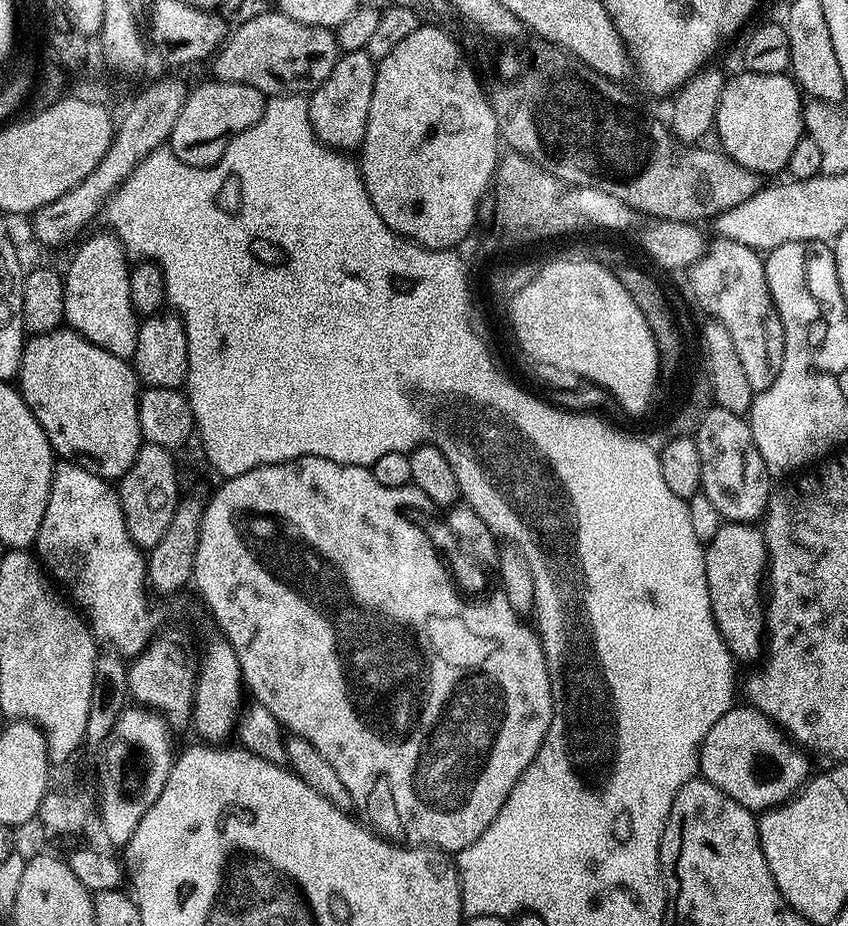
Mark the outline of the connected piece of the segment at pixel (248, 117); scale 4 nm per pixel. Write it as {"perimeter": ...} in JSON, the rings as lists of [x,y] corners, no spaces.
{"perimeter":[[[208,78],[205,84],[200,84],[197,88],[193,87],[189,91],[186,102],[182,106],[182,114],[178,114],[178,122],[174,126],[170,141],[173,154],[182,162],[186,162],[186,166],[208,168],[210,165],[216,164],[218,158],[222,158],[226,146],[230,146],[233,138],[242,134],[242,130],[254,126],[254,122],[258,122],[258,118],[262,118],[265,103],[265,95],[252,85]]]}

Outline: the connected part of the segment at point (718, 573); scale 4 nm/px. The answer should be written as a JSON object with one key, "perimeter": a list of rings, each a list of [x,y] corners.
{"perimeter":[[[721,523],[718,534],[707,540],[704,554],[710,606],[725,646],[737,661],[759,661],[766,644],[762,589],[768,570],[768,547],[763,531],[756,524]]]}

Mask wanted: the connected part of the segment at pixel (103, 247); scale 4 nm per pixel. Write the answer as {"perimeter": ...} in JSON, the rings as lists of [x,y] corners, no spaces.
{"perimeter":[[[103,230],[84,240],[72,256],[64,277],[64,319],[82,338],[102,346],[110,354],[131,361],[138,346],[140,325],[130,302],[130,260],[120,240],[111,231]]]}

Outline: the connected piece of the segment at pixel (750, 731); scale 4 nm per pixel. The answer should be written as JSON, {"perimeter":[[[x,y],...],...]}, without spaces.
{"perimeter":[[[751,706],[743,707],[732,707],[710,726],[710,734],[700,744],[699,775],[742,806],[753,810],[777,808],[808,783],[809,753],[784,735],[769,716]]]}

